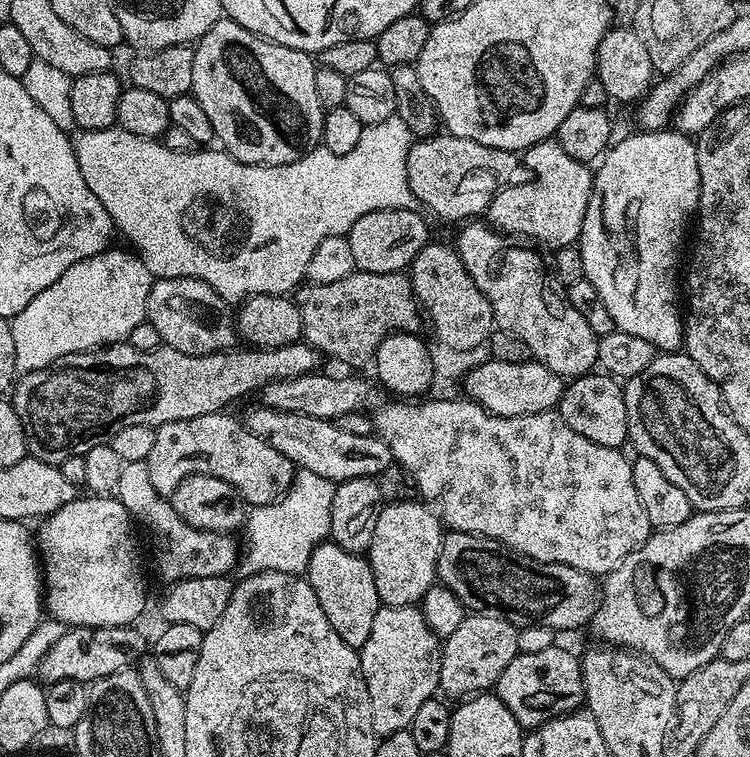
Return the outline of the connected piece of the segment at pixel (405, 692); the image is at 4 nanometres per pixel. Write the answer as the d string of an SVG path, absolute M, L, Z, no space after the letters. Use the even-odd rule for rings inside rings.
M382 606L378 614L374 614L374 627L370 629L370 638L358 650L360 653L360 669L366 682L366 690L370 694L370 719L374 721L377 737L383 738L398 730L408 728L414 722L414 714L418 714L422 702L433 699L440 686L440 654L441 637L426 626L426 618L422 618L419 607Z

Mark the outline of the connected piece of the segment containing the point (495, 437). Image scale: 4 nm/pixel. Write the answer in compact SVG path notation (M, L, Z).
M425 399L423 402L392 402L396 404L384 405L381 403L375 409L377 412L374 412L375 435L386 442L393 461L408 473L408 479L414 485L419 499L434 509L445 529L468 532L472 536L483 536L485 540L494 540L513 553L529 560L537 560L540 564L574 566L574 570L587 572L593 578L603 578L613 572L633 550L639 548L648 539L653 527L646 518L646 510L642 510L642 502L638 502L638 490L634 490L632 460L624 457L625 453L621 449L598 446L598 442L590 442L590 438L582 438L582 434L574 434L574 430L570 430L570 426L566 426L564 419L555 411L525 416L496 416L472 400L459 399Z

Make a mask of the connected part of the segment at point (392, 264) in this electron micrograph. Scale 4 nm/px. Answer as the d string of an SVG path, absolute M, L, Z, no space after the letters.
M383 208L362 214L362 218L354 222L347 234L356 268L370 274L404 272L418 250L422 250L430 240L428 224L418 213L419 211L411 208Z

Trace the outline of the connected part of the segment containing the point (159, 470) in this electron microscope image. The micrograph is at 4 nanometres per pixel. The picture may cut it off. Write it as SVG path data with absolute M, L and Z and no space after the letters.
M227 411L211 412L156 428L154 450L150 450L146 463L150 482L160 496L171 497L178 482L194 474L206 474L230 482L230 486L234 486L241 498L252 506L272 504L288 493L294 475L290 458L278 454L274 446L266 446L262 438L254 438L243 422L228 415Z

